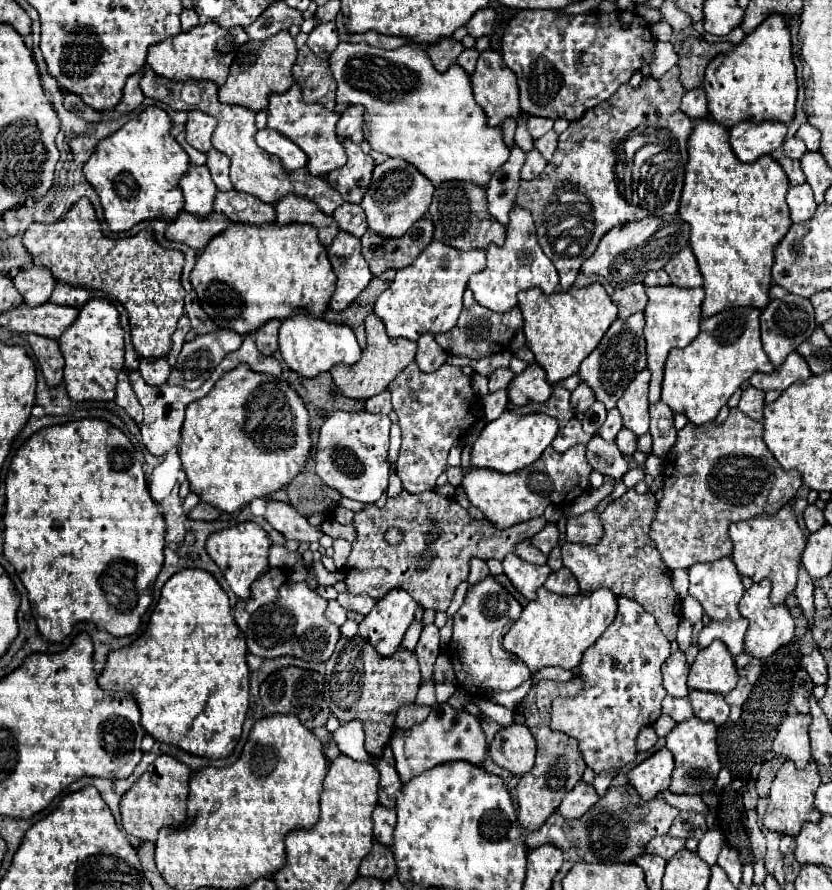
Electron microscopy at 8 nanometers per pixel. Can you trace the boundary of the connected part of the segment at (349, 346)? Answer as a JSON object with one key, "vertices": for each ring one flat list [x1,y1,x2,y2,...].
{"vertices":[[299,310,295,316,281,322,279,352,287,362,289,370,297,372,303,378,313,378,323,372,329,372,337,364,353,366,361,356,361,348,349,326,329,324,325,320,309,316,305,310]]}

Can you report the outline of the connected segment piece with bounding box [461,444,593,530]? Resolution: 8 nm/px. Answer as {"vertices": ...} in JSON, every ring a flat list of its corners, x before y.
{"vertices":[[583,444,569,448,569,452,557,452,553,446,549,446,545,450,545,456,541,456,537,464,531,464,521,472,503,474,489,472,485,468,465,470,461,486,465,488,469,502,477,506,491,524,505,530,511,528,513,524,531,520,535,516,543,516,543,510,547,506,565,508,575,498,585,494,589,490,589,474,593,470,585,458,585,452,587,446]]}

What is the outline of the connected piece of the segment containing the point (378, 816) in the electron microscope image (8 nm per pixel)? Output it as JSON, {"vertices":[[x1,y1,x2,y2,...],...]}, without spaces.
{"vertices":[[377,806,373,812,373,824,375,824,375,840,385,844,385,846,393,846,393,828,397,824,397,814,395,810]]}

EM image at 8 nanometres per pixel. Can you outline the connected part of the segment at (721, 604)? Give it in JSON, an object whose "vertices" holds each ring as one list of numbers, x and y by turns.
{"vertices":[[731,558,689,568,689,594,695,596,711,620,737,620,737,604,745,592]]}

